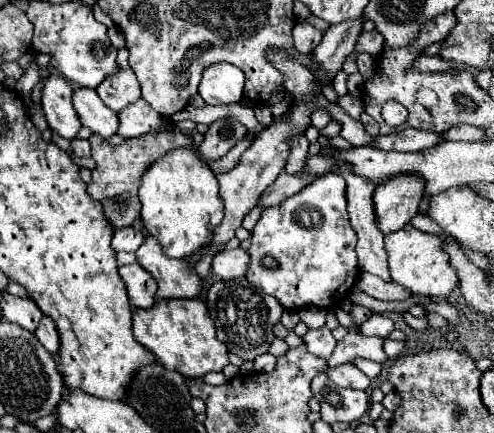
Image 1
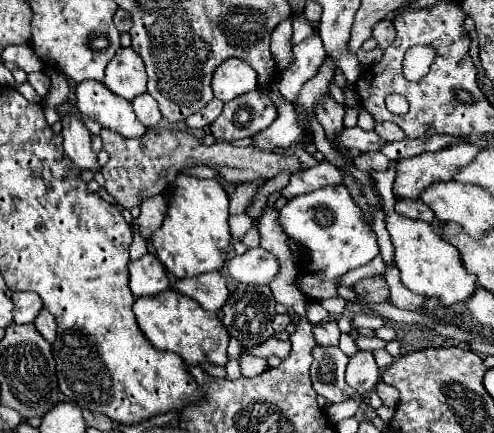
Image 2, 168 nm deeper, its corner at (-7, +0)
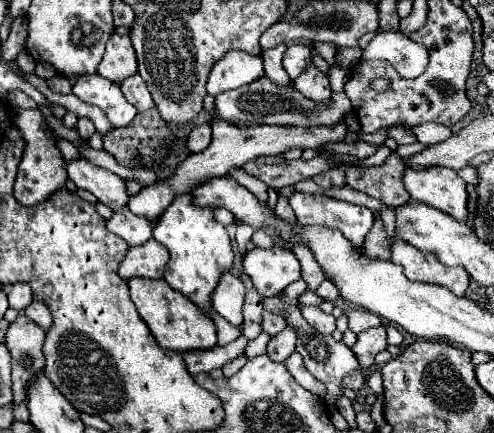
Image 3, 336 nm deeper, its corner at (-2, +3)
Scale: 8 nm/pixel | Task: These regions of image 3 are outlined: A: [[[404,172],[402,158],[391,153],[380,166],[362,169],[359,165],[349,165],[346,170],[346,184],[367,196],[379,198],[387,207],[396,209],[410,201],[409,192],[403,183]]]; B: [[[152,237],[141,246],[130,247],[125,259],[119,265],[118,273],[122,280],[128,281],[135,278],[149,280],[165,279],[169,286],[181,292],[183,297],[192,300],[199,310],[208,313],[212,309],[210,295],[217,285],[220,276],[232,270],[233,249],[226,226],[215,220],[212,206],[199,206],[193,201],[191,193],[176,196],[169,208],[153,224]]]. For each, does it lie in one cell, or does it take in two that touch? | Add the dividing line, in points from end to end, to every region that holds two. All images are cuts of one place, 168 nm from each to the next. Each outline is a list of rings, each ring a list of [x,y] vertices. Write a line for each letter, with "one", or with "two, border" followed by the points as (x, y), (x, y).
A: one
B: two, border (152, 236), (168, 252), (169, 259), (164, 269), (164, 278)

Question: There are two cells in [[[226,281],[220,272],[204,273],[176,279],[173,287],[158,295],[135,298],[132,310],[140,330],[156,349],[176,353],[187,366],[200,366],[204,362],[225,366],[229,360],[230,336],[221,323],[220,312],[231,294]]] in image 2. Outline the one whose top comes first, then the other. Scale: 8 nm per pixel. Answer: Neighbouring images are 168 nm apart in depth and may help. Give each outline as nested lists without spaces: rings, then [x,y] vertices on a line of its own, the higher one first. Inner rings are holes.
[[[220,272],[204,273],[197,277],[176,279],[173,288],[181,295],[194,299],[203,309],[220,313],[231,294],[226,281]]]
[[[173,287],[158,295],[135,298],[132,310],[140,330],[156,349],[176,353],[184,359],[187,366],[200,366],[204,362],[225,366],[228,363],[227,348],[230,336],[221,323],[219,312],[203,309],[194,299],[181,295]]]

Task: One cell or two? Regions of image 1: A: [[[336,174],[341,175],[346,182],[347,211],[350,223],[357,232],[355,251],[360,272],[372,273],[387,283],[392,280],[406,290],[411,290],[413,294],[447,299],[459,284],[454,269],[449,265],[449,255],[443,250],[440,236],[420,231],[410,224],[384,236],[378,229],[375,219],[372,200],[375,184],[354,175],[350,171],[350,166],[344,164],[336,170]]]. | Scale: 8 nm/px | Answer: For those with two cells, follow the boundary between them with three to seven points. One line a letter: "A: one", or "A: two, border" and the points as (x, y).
A: two, border (385, 236), (383, 247), (387, 255), (388, 273), (392, 279)

